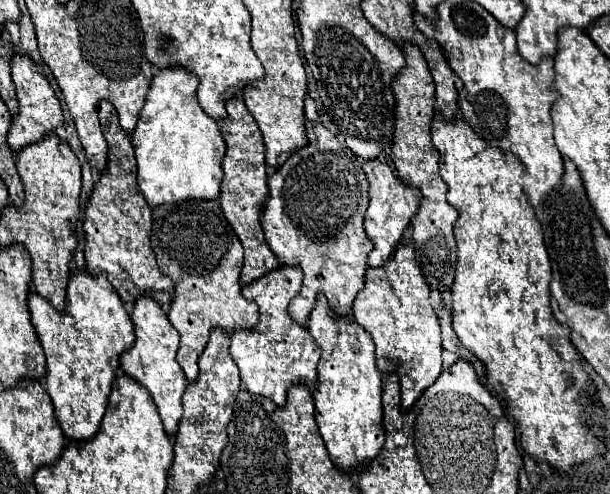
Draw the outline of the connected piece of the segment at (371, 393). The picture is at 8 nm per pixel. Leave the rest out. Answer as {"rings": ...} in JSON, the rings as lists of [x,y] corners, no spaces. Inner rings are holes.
{"rings":[[[317,295],[317,305],[307,319],[307,329],[321,349],[317,367],[317,391],[313,393],[315,417],[321,437],[333,463],[347,473],[357,473],[365,461],[379,453],[385,439],[381,427],[383,377],[375,363],[377,359],[371,335],[365,333],[351,315],[333,315],[325,295]]]}

